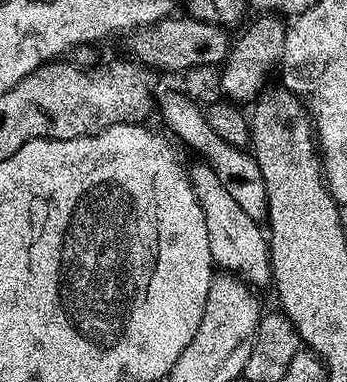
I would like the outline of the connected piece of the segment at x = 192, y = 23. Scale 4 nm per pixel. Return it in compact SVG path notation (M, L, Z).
M168 16L158 24L138 29L130 35L129 46L132 57L142 65L163 70L179 70L183 72L195 66L222 65L229 57L233 42L222 25L213 24L208 20L199 20L190 16L175 18Z

